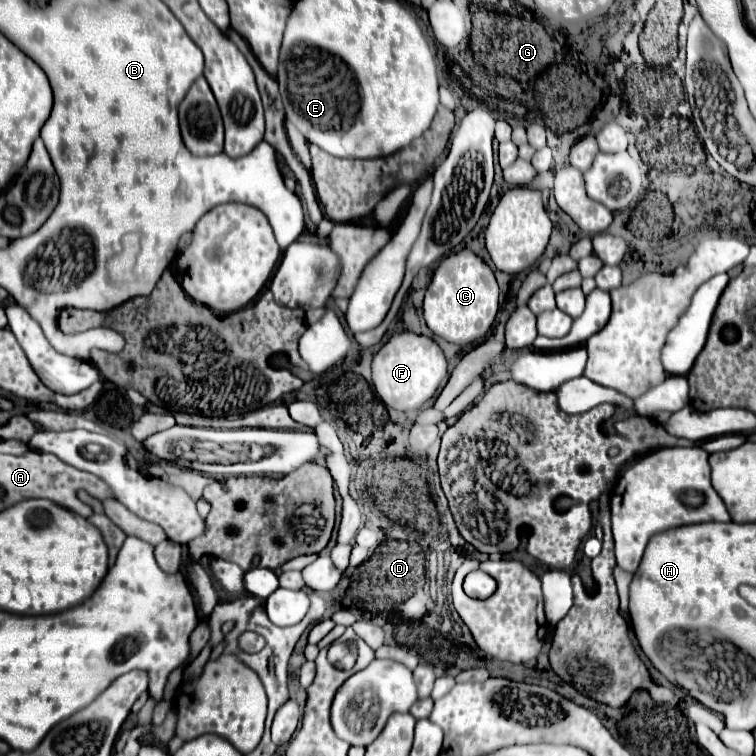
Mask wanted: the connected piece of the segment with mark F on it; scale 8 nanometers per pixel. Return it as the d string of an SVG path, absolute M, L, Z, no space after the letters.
M399 333L393 335L373 357L373 385L379 399L397 411L415 411L425 401L429 401L443 377L447 375L447 361L441 347L423 335L417 333Z

